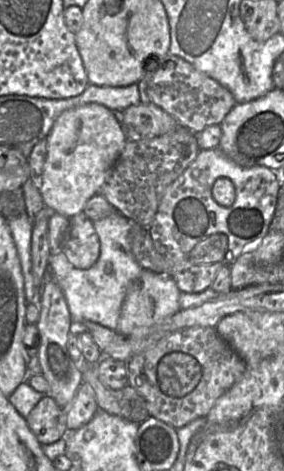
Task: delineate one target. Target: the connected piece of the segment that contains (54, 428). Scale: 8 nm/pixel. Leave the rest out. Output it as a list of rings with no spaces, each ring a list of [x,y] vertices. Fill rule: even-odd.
[[[44,396],[25,419],[42,445],[60,440],[67,428],[65,412],[51,396]]]

